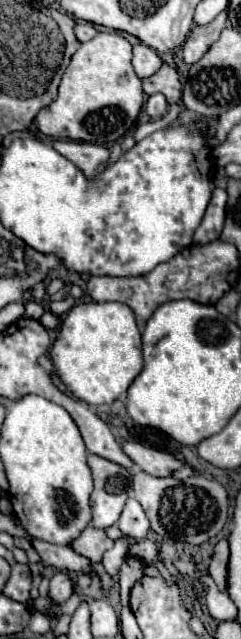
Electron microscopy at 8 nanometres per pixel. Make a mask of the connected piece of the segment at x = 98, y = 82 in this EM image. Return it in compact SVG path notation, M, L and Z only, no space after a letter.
M98 32L92 40L82 42L80 48L74 52L74 56L60 80L56 100L36 114L34 122L36 122L38 130L44 136L50 136L54 140L82 140L82 142L102 144L102 146L112 146L116 140L126 136L132 130L132 126L140 114L142 102L144 102L142 82L134 74L130 60L132 60L132 46L120 34Z

